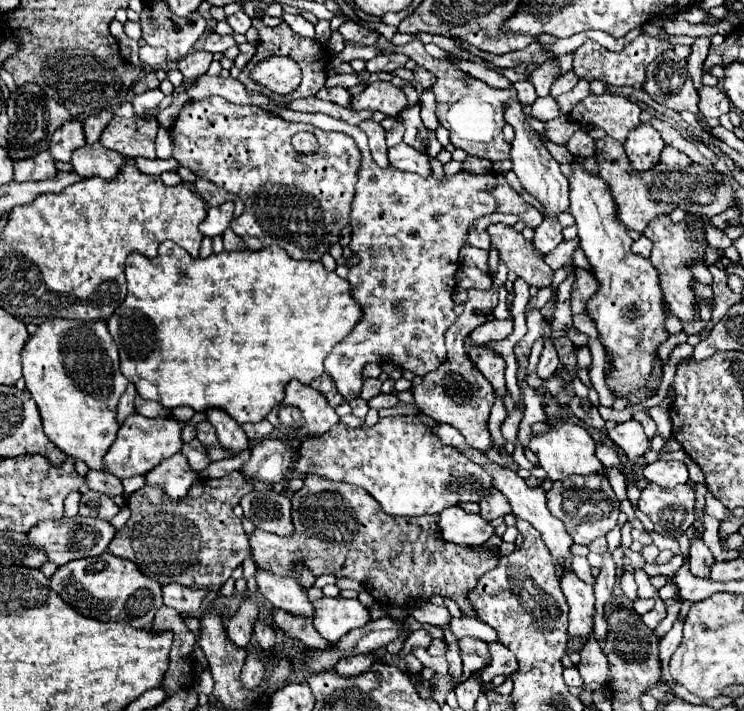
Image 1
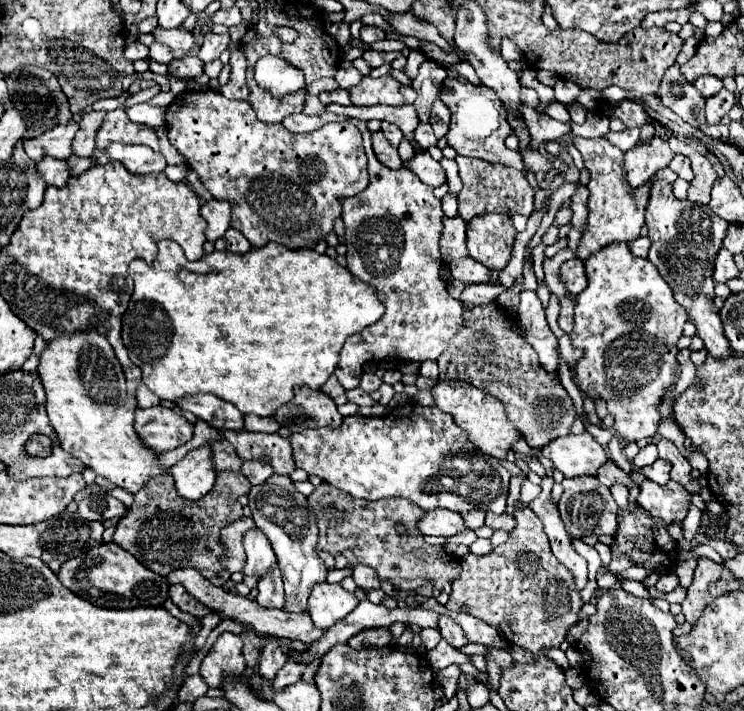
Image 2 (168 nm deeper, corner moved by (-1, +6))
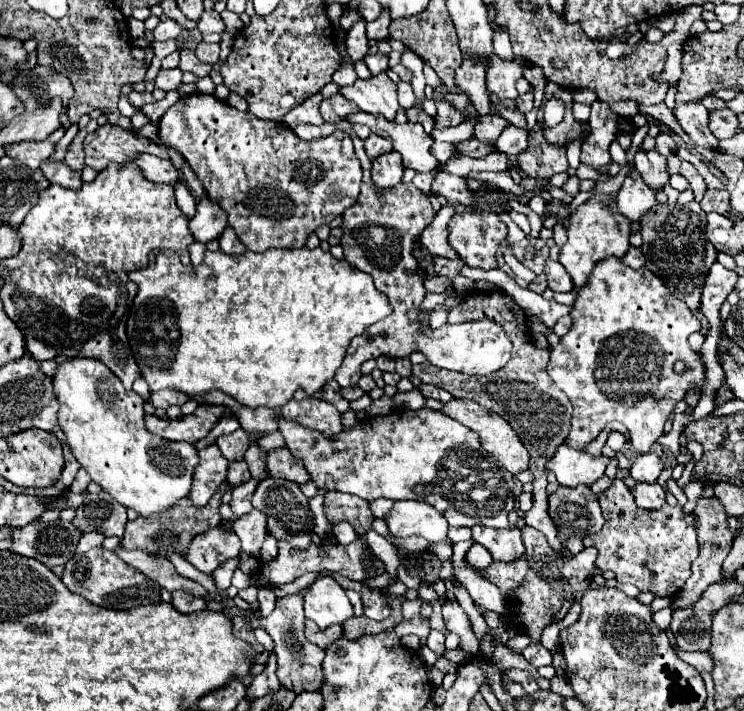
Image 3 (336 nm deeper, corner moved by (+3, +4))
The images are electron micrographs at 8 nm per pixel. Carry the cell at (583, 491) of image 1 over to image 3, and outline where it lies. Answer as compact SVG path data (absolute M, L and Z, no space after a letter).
M558 486L558 490L548 498L548 514L562 538L576 536L582 540L604 526L598 496L588 486Z

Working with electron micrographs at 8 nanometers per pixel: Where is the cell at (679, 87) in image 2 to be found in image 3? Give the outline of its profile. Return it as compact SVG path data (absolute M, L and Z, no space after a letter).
M690 102L690 104L678 104L676 108L676 118L684 132L702 148L716 150L718 140L712 136L708 130L708 110L700 102Z

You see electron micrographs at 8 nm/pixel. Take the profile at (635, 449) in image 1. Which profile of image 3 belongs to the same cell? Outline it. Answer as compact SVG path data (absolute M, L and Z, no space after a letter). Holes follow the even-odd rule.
M608 258L596 264L588 284L576 294L572 310L572 330L550 350L548 374L554 384L570 398L574 406L570 434L564 440L570 448L584 450L586 444L614 420L622 422L630 430L630 440L638 452L648 452L652 444L662 436L662 428L674 410L676 402L684 400L690 390L704 390L706 366L698 352L688 346L688 336L700 330L700 320L692 310L668 292L666 284L658 280L648 268L632 270L618 258ZM676 360L684 360L688 372L678 376L672 366Z

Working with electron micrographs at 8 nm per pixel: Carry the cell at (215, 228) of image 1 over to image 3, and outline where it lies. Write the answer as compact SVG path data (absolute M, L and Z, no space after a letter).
M204 196L198 202L196 216L190 222L190 232L192 232L194 240L204 242L204 244L210 240L218 240L226 228L226 218L228 218L228 214L222 212L220 204L214 204L214 200Z

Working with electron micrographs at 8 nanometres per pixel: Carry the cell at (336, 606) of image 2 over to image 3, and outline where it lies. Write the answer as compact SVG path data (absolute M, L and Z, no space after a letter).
M330 576L318 578L304 594L304 610L306 618L314 620L322 630L354 616L346 590Z

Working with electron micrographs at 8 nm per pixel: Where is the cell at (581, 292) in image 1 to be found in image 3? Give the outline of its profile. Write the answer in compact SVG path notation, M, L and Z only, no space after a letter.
M546 260L544 264L544 274L548 278L548 288L554 292L572 292L572 278L568 276L568 272L562 268L560 262L554 260Z

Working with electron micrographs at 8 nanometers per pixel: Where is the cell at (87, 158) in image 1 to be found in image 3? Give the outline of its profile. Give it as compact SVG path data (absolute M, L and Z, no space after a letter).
M144 154L144 156L138 156L134 162L136 162L136 166L144 172L144 176L146 176L150 182L176 184L176 182L180 180L180 170L176 170L176 168L172 166L172 162L168 162L168 160L162 160L162 158Z

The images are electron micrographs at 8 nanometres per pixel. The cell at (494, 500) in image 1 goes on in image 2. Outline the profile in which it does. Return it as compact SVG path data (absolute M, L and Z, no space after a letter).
M486 512L486 524L488 526L492 526L492 528L504 528L504 530L508 530L508 532L512 532L512 528L516 526L516 522L514 522L514 518L508 514L508 512L504 512L504 514L494 514L494 512Z

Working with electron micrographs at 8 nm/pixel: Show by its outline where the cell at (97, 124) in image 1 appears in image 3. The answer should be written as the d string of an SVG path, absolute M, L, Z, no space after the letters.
M90 120L90 124L88 124L86 128L82 128L82 130L76 134L76 138L72 140L72 144L68 146L68 152L66 152L64 162L66 162L72 170L82 170L82 168L84 168L84 148L82 148L82 142L84 142L84 138L86 138L90 132L94 132L96 128L98 128L96 120Z

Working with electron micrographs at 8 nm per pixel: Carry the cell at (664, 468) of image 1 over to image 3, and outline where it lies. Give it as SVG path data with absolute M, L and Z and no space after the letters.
M648 452L648 454L638 456L638 458L632 462L632 466L630 466L630 476L632 476L636 482L654 484L662 470L664 470L664 462L660 460L660 456L654 454L654 452Z

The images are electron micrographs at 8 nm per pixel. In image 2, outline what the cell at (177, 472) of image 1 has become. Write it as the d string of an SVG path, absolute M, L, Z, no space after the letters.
M208 446L190 450L182 460L178 460L170 468L178 494L188 500L198 500L204 494L208 494L212 490L214 478L216 478L216 472L212 468L214 466L210 460Z

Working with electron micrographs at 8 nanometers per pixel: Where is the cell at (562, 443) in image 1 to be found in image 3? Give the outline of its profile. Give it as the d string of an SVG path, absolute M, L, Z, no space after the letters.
M562 444L556 450L556 454L548 460L546 468L556 474L562 486L576 488L580 484L588 486L600 480L608 464L610 464L610 458L606 456L592 456L588 452L578 452Z

